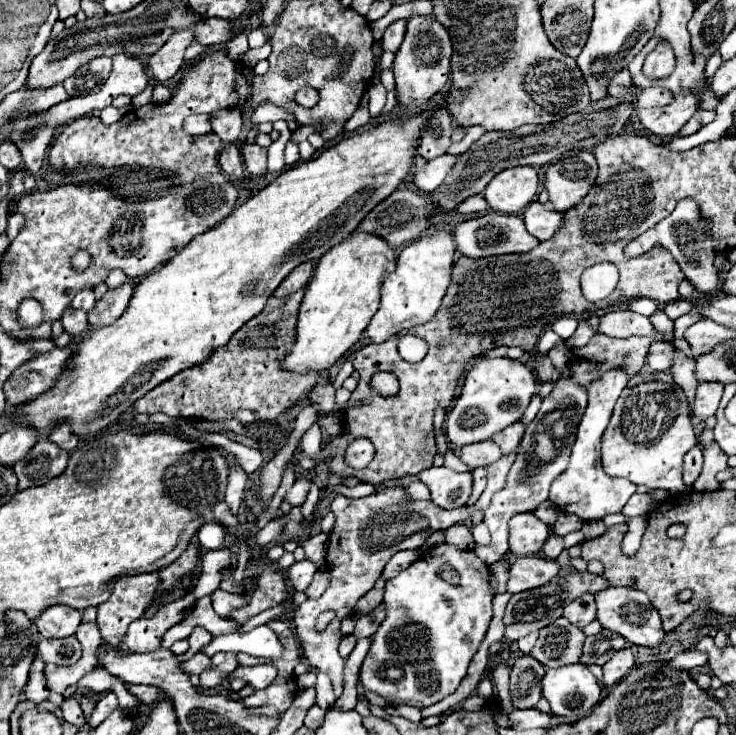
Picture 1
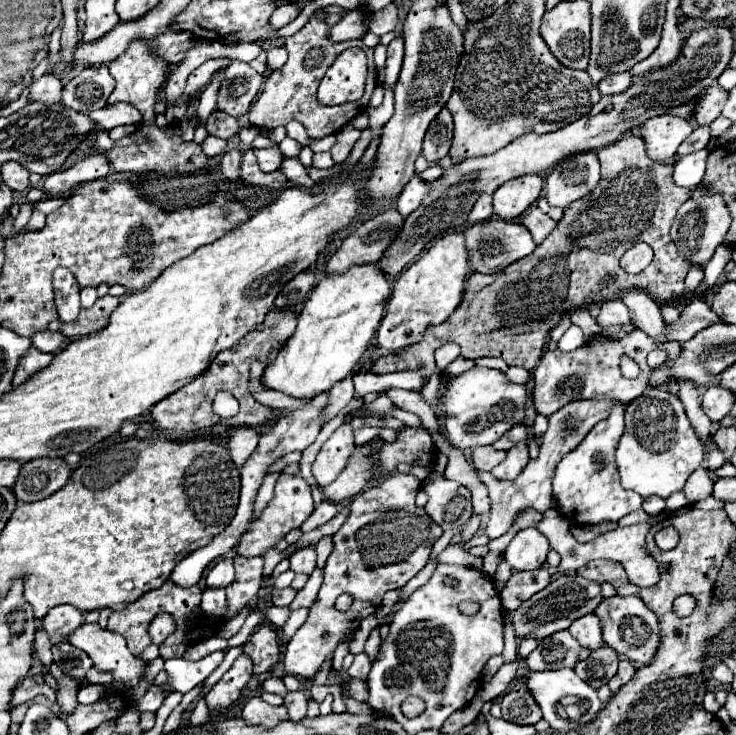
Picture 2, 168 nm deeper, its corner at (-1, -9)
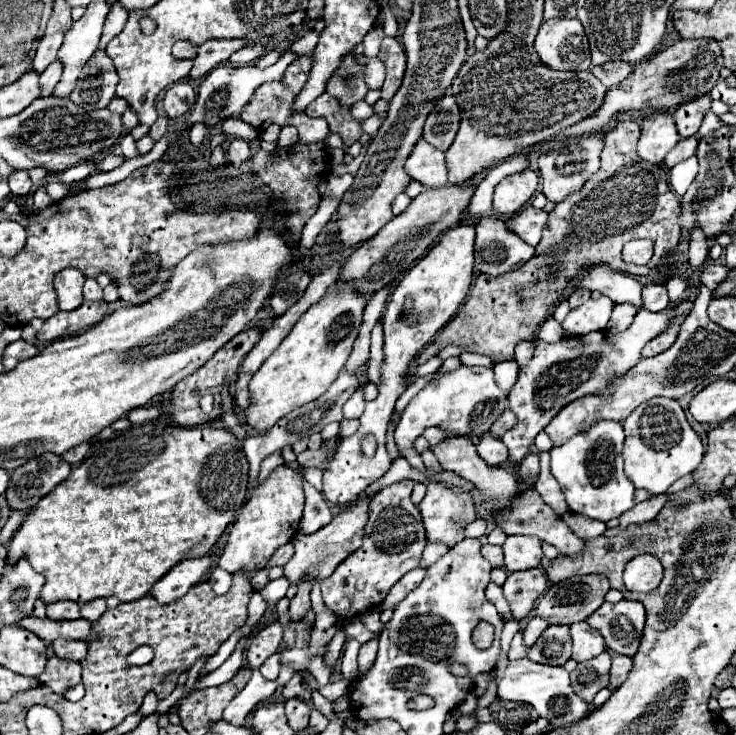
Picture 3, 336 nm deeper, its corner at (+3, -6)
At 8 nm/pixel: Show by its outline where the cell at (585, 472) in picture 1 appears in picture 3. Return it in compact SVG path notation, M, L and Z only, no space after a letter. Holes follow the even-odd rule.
M602 421L590 427L590 431L578 433L564 445L554 447L550 451L552 455L550 471L560 483L566 503L574 513L606 523L614 517L620 517L622 513L626 513L636 505L634 485L626 479L622 471L622 455L620 455L622 443L624 443L622 423Z

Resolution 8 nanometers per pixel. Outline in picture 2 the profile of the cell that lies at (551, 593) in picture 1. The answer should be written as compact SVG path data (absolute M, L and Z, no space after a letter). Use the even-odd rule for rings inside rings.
M558 576L544 590L534 594L530 600L536 600L532 606L520 606L512 612L512 620L516 626L516 634L520 638L536 638L542 640L554 632L570 628L570 624L586 614L592 614L596 606L602 602L600 584L580 578L580 576Z

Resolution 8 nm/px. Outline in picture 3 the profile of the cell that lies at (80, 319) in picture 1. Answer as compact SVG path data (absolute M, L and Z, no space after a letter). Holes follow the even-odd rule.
M62 269L54 277L54 289L58 295L58 307L62 311L70 311L82 305L82 283L84 275L78 269Z

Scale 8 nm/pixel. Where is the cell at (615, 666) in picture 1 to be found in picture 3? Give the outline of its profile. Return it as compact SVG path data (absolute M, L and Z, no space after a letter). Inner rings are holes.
M614 655L612 671L610 671L610 689L618 689L618 685L628 679L630 669L632 669L632 659L630 657Z

